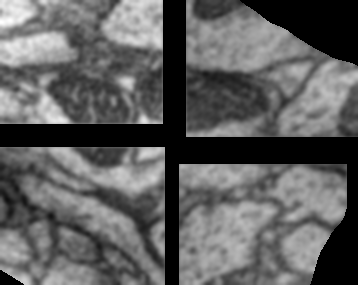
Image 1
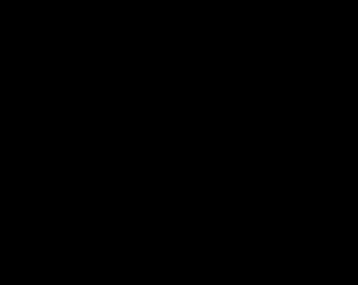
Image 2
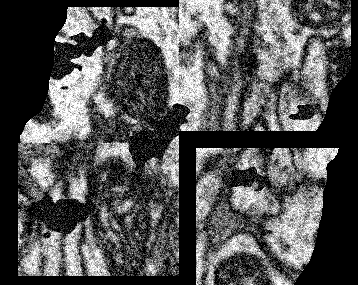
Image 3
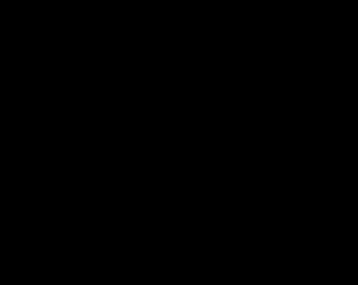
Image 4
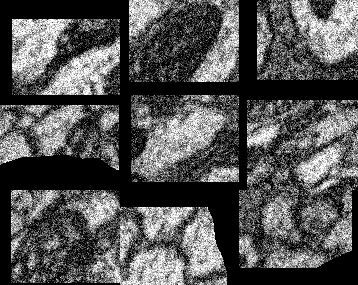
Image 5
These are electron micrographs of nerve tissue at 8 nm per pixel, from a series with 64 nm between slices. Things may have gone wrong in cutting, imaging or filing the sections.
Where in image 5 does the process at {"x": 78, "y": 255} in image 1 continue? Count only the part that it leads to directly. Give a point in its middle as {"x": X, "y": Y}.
{"x": 314, "y": 216}

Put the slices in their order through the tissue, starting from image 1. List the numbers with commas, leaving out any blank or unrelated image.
1, 5, 3

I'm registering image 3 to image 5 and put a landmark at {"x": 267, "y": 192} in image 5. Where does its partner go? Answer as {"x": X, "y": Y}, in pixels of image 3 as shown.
{"x": 236, "y": 196}

